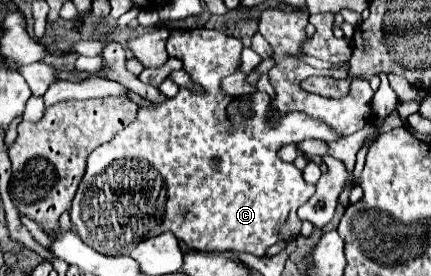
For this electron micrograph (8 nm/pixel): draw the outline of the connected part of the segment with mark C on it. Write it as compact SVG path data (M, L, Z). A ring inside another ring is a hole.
M199 27L171 33L167 41L169 57L183 61L183 71L189 73L193 83L203 87L203 95L181 87L173 99L153 107L141 107L137 117L123 131L87 157L87 169L69 213L75 231L91 245L91 249L103 255L121 255L127 245L135 245L161 231L171 231L177 239L183 239L189 249L203 253L243 251L265 257L271 245L299 237L301 219L297 217L297 209L309 201L315 193L315 185L307 185L303 171L295 171L295 165L281 163L277 151L283 145L298 144L309 138L337 141L339 135L305 113L289 113L287 117L281 117L279 123L271 125L267 121L269 95L259 91L249 95L249 109L253 115L243 115L241 103L247 101L247 95L231 97L221 91L221 79L239 69L241 51L243 45L239 39L215 29ZM159 175L163 177L165 187L165 211L161 205Z

